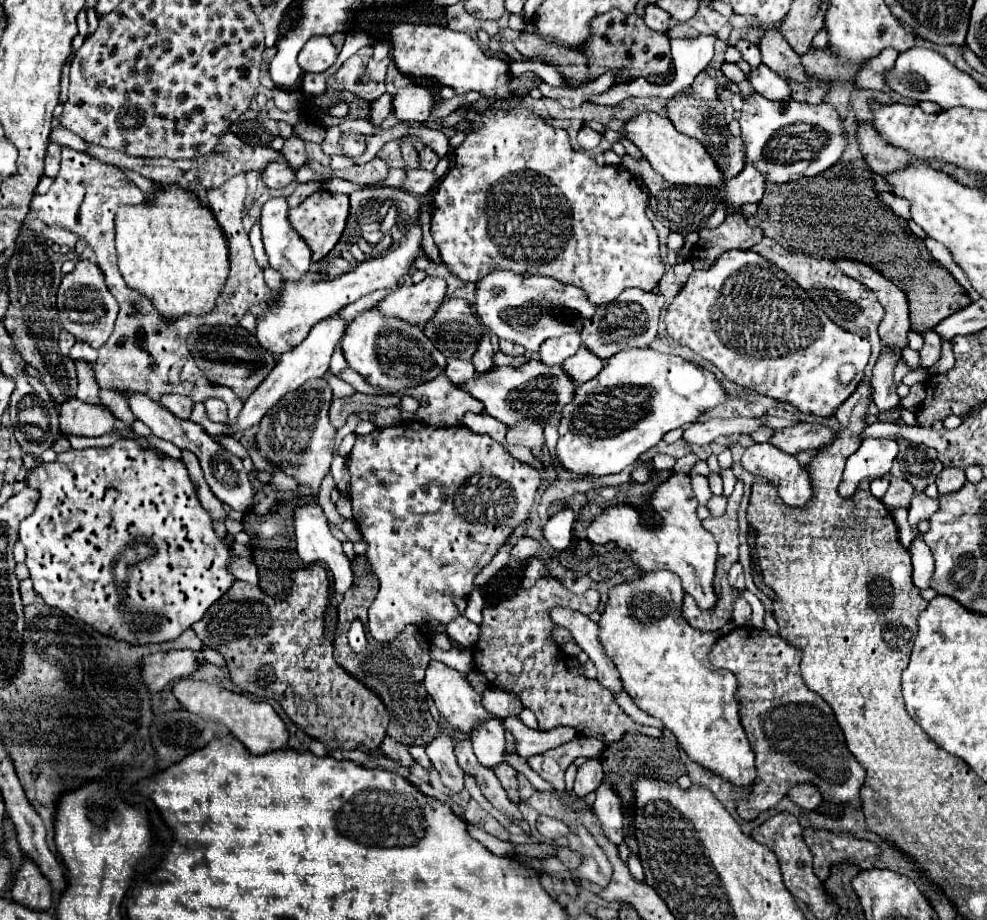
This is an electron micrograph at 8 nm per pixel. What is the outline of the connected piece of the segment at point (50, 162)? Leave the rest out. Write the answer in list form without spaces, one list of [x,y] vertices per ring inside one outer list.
[[[49,144],[47,146],[47,156],[45,156],[45,176],[55,178],[59,172],[59,162],[61,162],[61,146],[59,144]]]

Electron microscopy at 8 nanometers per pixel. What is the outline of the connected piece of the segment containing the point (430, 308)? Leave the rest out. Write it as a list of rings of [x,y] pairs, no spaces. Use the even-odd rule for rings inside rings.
[[[427,276],[419,284],[399,286],[393,294],[381,300],[377,308],[385,316],[397,316],[411,324],[423,326],[445,298],[447,298],[445,280]]]

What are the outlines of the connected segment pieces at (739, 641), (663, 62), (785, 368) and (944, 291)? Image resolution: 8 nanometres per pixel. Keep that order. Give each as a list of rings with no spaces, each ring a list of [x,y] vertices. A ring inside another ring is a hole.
[[[743,626],[743,628],[735,628],[729,634],[721,636],[719,642],[715,642],[715,646],[711,648],[709,658],[715,668],[729,670],[737,678],[739,720],[741,720],[741,726],[747,734],[747,740],[749,740],[753,752],[755,752],[757,778],[749,788],[749,796],[735,802],[737,814],[745,822],[751,822],[763,810],[769,810],[771,796],[785,796],[795,784],[813,784],[813,786],[817,786],[823,800],[833,802],[833,804],[849,804],[853,808],[861,808],[859,790],[865,782],[865,768],[849,752],[849,748],[845,744],[845,736],[835,720],[831,706],[821,696],[811,692],[805,686],[805,682],[801,680],[801,672],[799,672],[801,652],[795,646],[787,644],[779,634],[773,636],[767,630]]]
[[[609,10],[591,20],[591,38],[583,46],[587,66],[591,66],[591,80],[597,80],[605,72],[615,72],[615,82],[629,82],[645,78],[651,82],[667,84],[673,78],[669,38],[649,30],[639,14],[623,14],[621,10]]]
[[[729,250],[711,270],[693,270],[685,286],[669,304],[665,326],[667,334],[675,342],[689,346],[693,352],[711,360],[727,376],[727,380],[757,394],[787,402],[803,414],[821,418],[831,418],[835,410],[855,392],[871,354],[871,344],[863,336],[845,332],[831,322],[795,280],[753,250]],[[843,364],[853,364],[857,368],[849,386],[841,386],[837,382],[837,370]]]
[[[857,158],[839,162],[813,178],[799,178],[785,184],[767,182],[759,208],[749,222],[763,228],[765,236],[773,238],[785,250],[811,258],[859,260],[873,266],[907,294],[911,330],[925,334],[949,314],[969,306],[971,300],[955,278],[935,262],[925,242],[911,232],[907,220],[897,216],[883,200],[875,200],[873,172],[865,158]]]

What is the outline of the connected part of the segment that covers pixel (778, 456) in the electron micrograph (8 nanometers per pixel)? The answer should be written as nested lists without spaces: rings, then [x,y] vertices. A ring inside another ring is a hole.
[[[753,444],[745,450],[741,466],[751,474],[777,486],[787,506],[805,506],[811,498],[811,480],[805,468],[791,454],[783,454],[771,444]]]

